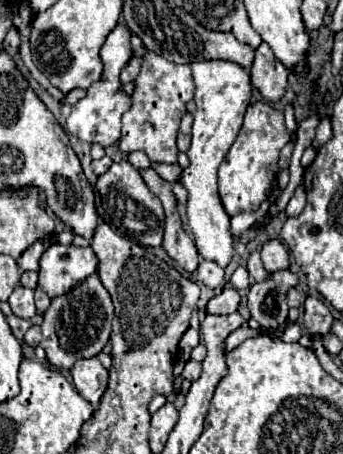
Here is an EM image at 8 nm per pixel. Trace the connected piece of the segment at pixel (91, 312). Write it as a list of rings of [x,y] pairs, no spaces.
[[[90,275],[70,293],[54,297],[52,305],[44,313],[40,341],[50,365],[54,365],[56,369],[72,369],[78,359],[96,357],[110,339],[112,319],[114,319],[112,299],[104,285],[100,283],[98,275]]]

